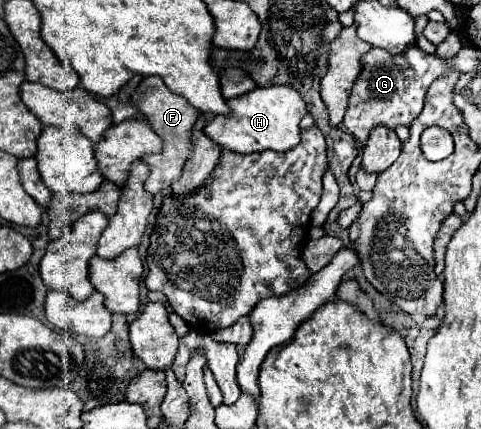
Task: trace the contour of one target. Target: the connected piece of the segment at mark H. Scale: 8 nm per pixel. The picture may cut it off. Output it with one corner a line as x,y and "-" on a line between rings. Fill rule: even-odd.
256,87
250,93
228,99
232,109
230,115
216,115
206,127
206,135
214,139
214,143
236,151
236,153
256,153
256,151
288,151
300,143
300,121
308,115
306,103
298,91
292,87

